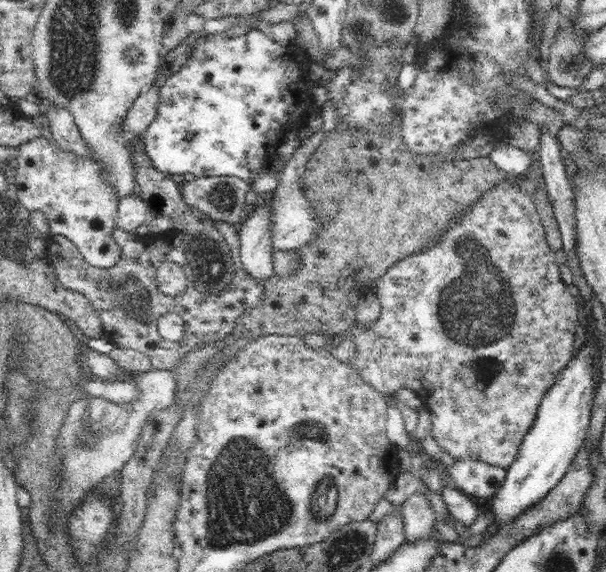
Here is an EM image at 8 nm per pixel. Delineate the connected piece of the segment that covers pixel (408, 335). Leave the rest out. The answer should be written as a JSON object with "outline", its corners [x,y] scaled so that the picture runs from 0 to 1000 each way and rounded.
{"outline":[[[835,309],[832,316],[818,320],[785,355],[779,355],[776,369],[766,379],[759,379],[752,390],[756,393],[749,393],[743,404],[736,404],[736,411],[729,411],[716,432],[710,432],[703,439],[696,435],[686,446],[653,456],[624,488],[620,523],[627,526],[627,558],[611,579],[581,572],[581,593],[591,610],[591,617],[584,621],[581,642],[594,652],[594,659],[604,666],[604,673],[611,673],[617,684],[627,684],[634,691],[637,687],[653,691],[660,680],[683,684],[690,691],[690,698],[696,701],[700,715],[706,715],[713,722],[713,736],[716,736],[713,764],[749,806],[792,802],[792,806],[802,806],[805,813],[838,823],[838,816],[855,799],[855,785],[858,785],[868,757],[875,753],[875,747],[881,743],[881,736],[888,729],[894,694],[904,687],[904,680],[914,673],[924,649],[944,631],[944,624],[954,610],[957,582],[964,572],[964,568],[957,568],[957,558],[954,558],[954,537],[960,526],[937,516],[937,509],[934,509],[937,481],[917,460],[914,439],[904,428],[904,411],[894,393],[894,376],[884,365],[881,337],[875,337],[871,330],[865,330],[865,323],[858,323],[858,309]]]}

